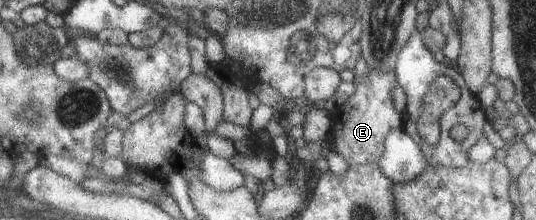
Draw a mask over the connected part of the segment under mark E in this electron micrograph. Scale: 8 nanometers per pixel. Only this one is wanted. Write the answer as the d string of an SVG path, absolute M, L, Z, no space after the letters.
M369 68L365 81L355 85L354 93L346 102L336 106L329 113L331 131L328 146L343 157L346 165L375 162L383 152L383 141L392 129L400 128L403 123L402 113L397 113L391 106L391 89L396 86L394 72L385 72Z

